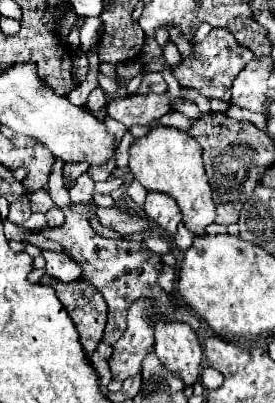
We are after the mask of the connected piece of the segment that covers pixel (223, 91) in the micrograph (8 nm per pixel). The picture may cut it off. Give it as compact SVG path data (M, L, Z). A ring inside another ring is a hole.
M217 27L203 39L203 49L201 49L201 43L199 43L199 47L195 49L193 59L183 59L183 63L179 67L175 67L173 73L183 87L193 87L207 99L217 97L221 101L229 101L231 99L231 83L233 83L235 75L251 59L253 59L251 51L247 51L247 47L237 43L237 39L231 35L231 31L227 31L223 27Z

